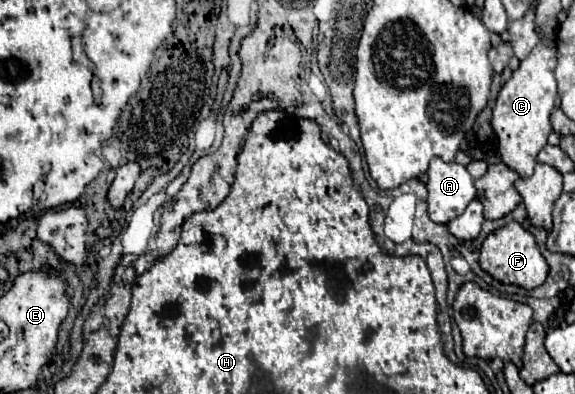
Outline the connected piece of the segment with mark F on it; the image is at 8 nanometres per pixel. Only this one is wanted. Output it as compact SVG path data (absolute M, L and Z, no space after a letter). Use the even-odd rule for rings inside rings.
M510 220L506 226L502 226L500 230L486 236L486 240L482 244L482 254L480 254L480 266L490 276L494 276L498 282L502 282L502 284L510 282L510 284L522 286L526 290L540 286L546 280L548 270L550 270L544 256L538 250L536 236L532 232L528 232L526 228L522 228L522 224L518 224L516 220Z

